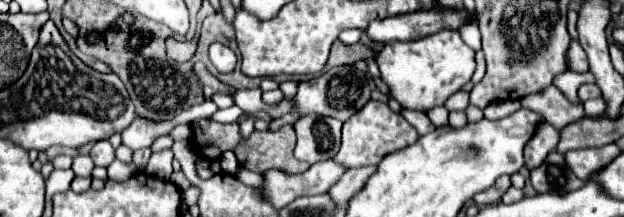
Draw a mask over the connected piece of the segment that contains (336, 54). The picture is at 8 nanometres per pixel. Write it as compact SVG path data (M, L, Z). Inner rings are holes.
M337 40L337 44L331 46L331 54L329 54L329 60L322 70L325 73L333 66L339 66L339 64L353 64L357 60L363 60L363 58L373 58L375 52L371 52L369 48L365 48L363 44L353 44L353 46L345 46Z

